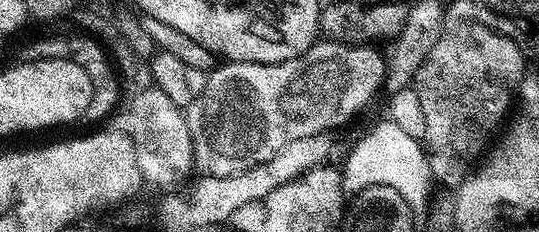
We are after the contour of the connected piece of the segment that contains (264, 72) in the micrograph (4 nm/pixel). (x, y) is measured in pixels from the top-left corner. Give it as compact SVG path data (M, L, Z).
M316 41L305 53L293 57L284 63L233 63L224 62L216 66L214 70L207 75L207 84L197 97L185 109L188 127L191 135L197 141L197 167L203 175L212 175L213 177L229 177L241 173L245 169L253 169L253 165L261 165L261 161L269 161L273 153L281 153L289 141L301 141L305 137L322 136L322 131L331 131L334 127L343 127L375 94L378 93L379 87L384 86L383 78L387 72L387 60L382 50L378 51L378 46L368 45L366 43L340 43L338 41Z

